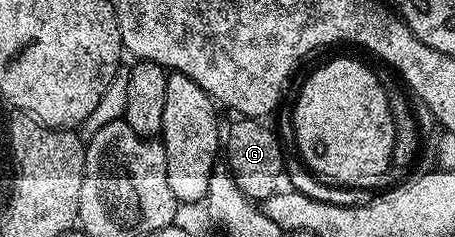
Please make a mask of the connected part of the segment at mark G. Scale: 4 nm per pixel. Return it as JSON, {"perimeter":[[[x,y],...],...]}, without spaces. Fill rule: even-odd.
{"perimeter":[[[240,117],[235,120],[237,123],[227,124],[226,138],[222,147],[228,151],[227,170],[236,178],[236,183],[246,193],[248,199],[263,201],[281,195],[292,190],[292,182],[286,173],[286,161],[284,150],[280,148],[280,136],[276,134],[267,122],[260,119],[249,119]]]}

